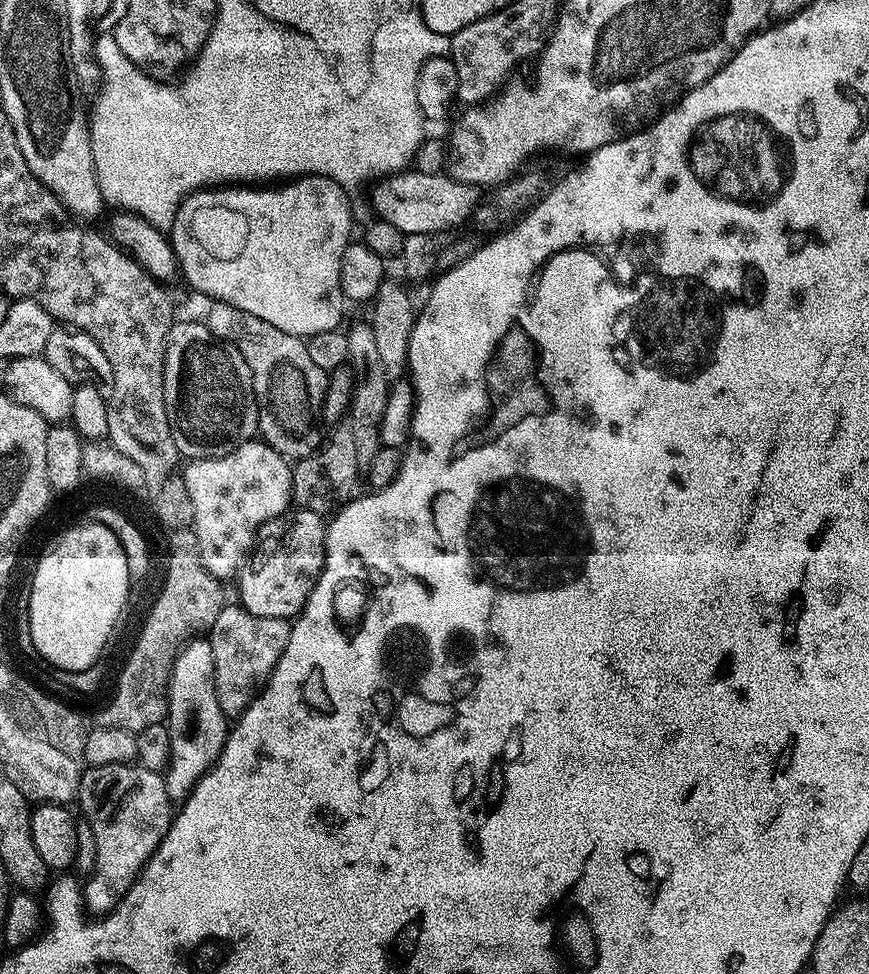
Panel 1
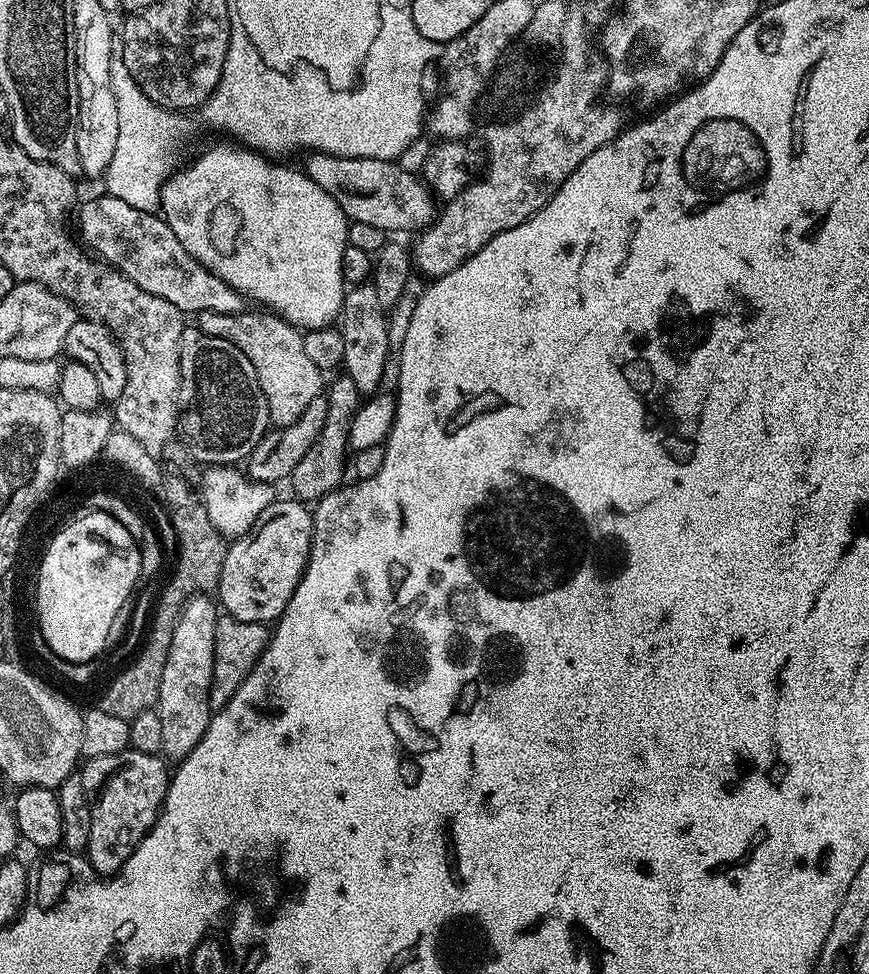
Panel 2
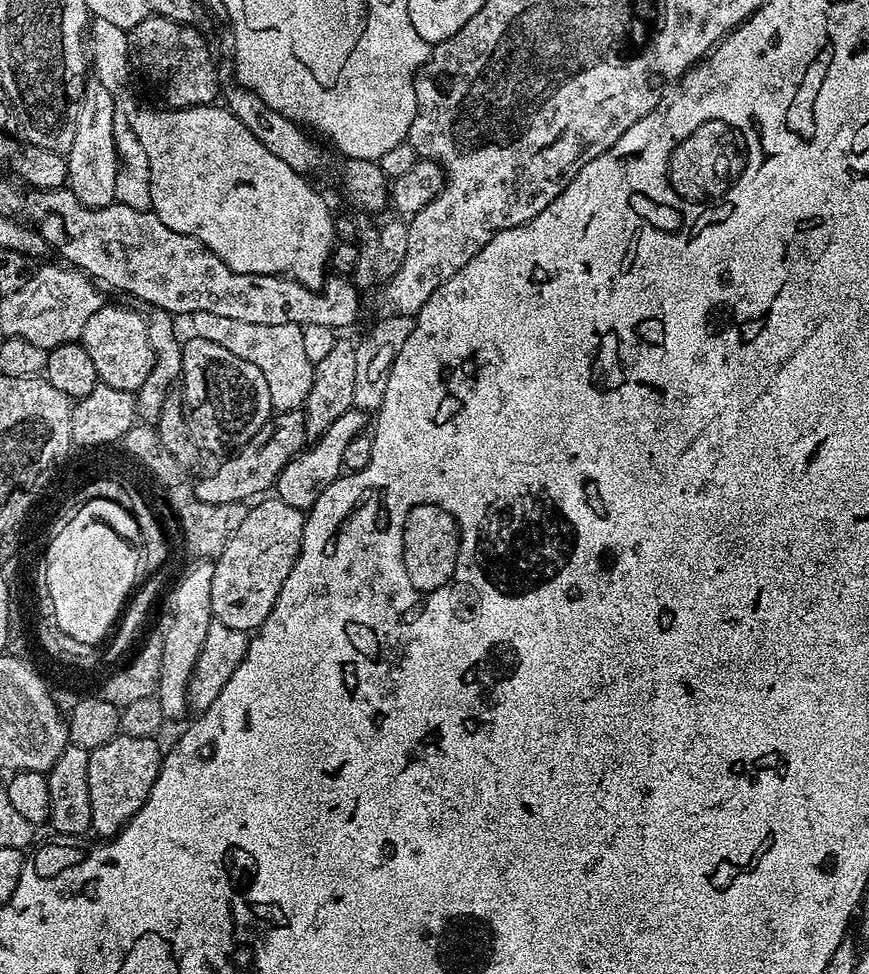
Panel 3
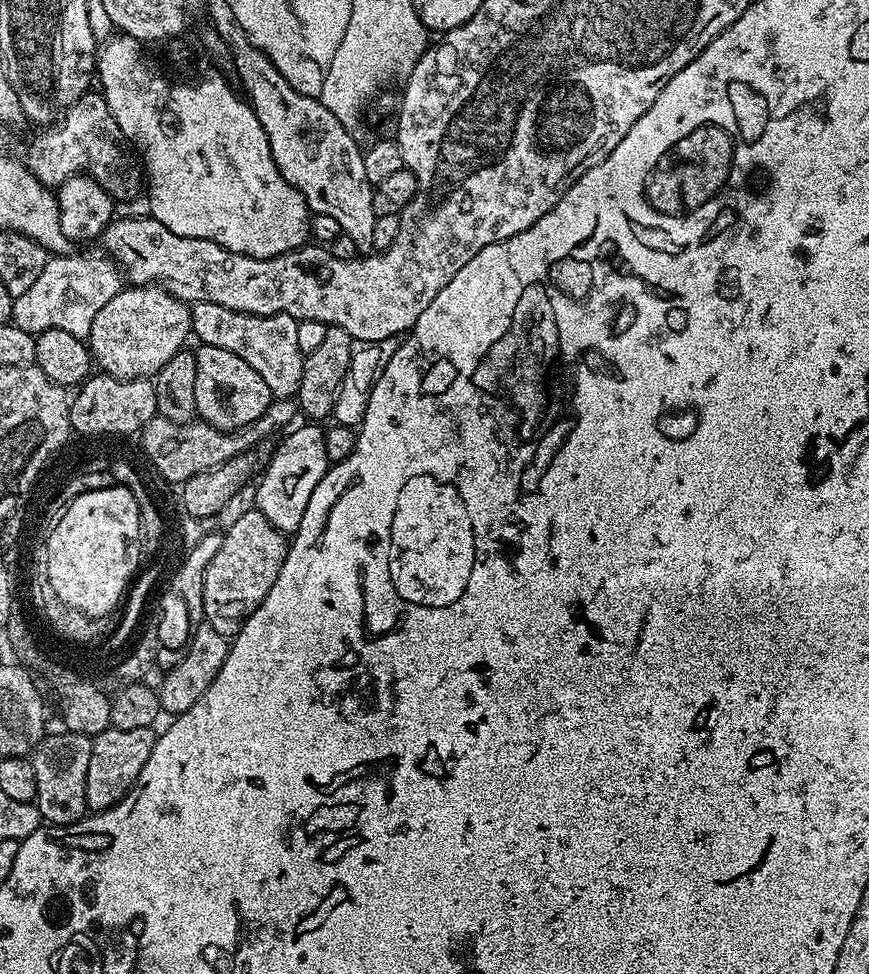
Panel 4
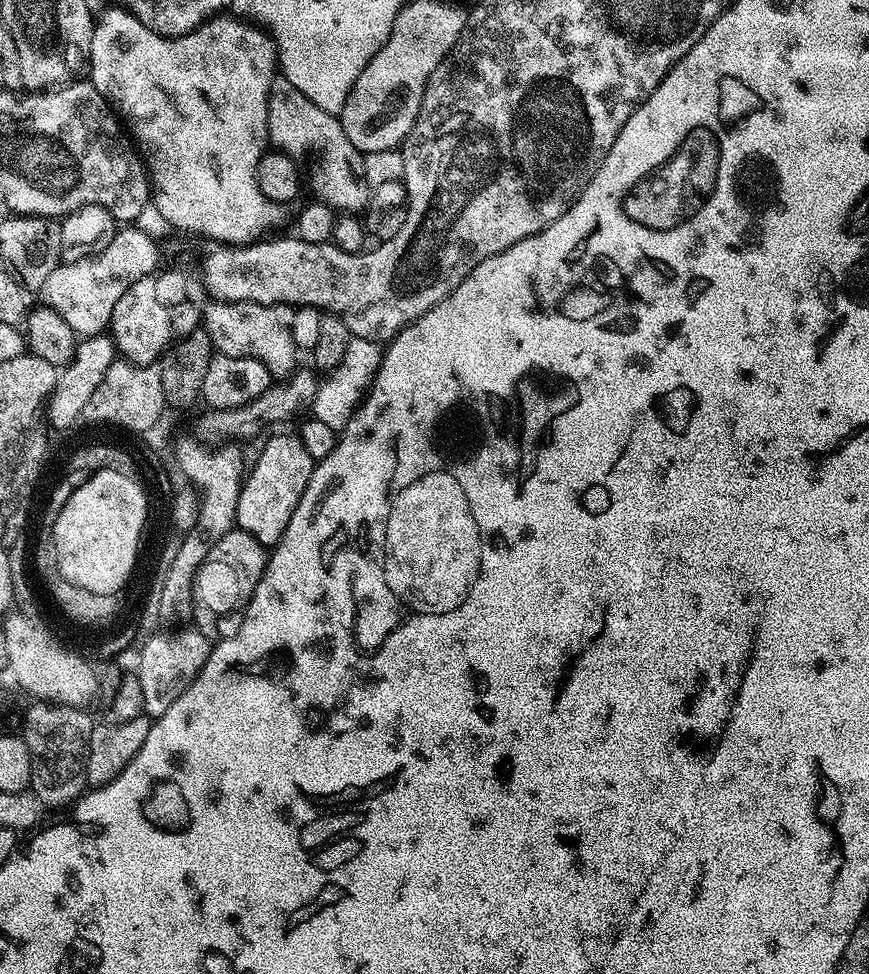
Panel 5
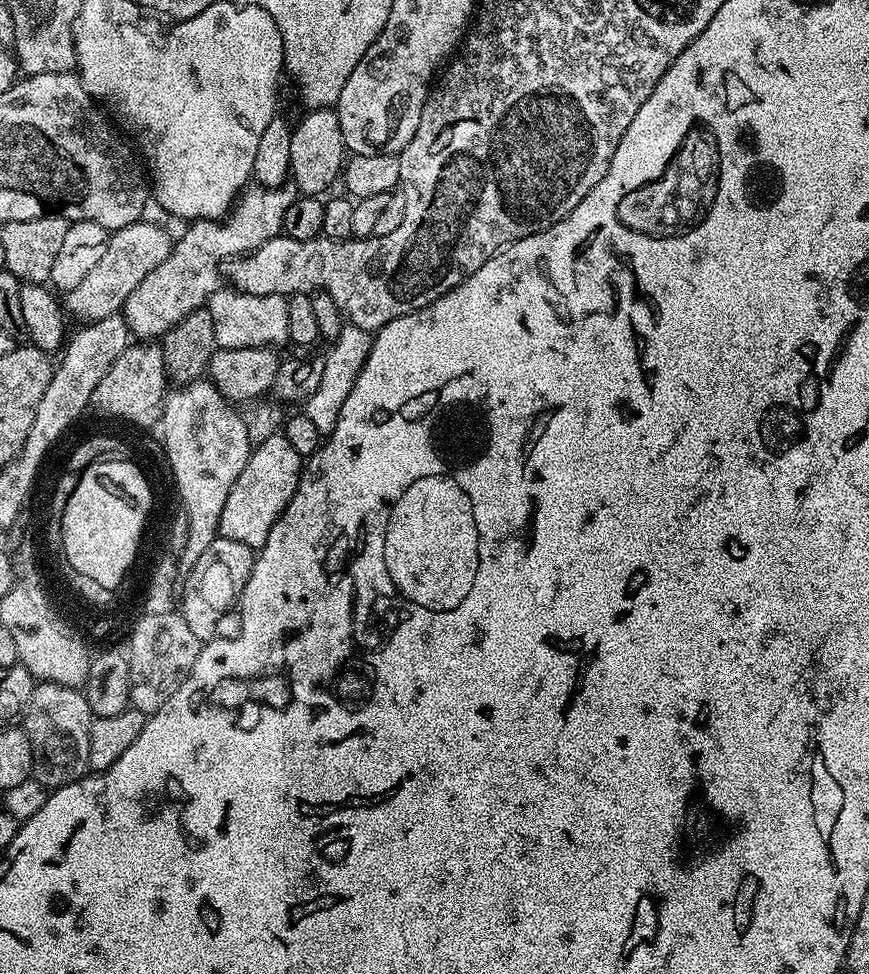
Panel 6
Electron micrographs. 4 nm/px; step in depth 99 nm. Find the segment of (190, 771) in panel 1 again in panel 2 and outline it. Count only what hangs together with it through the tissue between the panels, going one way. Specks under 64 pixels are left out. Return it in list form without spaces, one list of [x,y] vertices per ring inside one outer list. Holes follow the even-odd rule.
[[[197,594],[184,603],[176,619],[174,638],[170,638],[166,666],[162,666],[162,686],[154,710],[162,718],[163,755],[172,762],[187,758],[190,750],[202,742],[202,734],[206,734],[206,726],[212,721],[214,709],[208,701],[208,691],[214,670],[214,634],[218,608],[213,597],[211,600],[208,596],[211,595]]]

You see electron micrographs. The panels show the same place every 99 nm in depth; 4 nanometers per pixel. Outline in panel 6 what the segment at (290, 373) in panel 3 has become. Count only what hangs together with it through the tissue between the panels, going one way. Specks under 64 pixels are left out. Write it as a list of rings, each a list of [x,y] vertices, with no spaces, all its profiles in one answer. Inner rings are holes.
[[[222,286],[210,294],[206,305],[214,322],[217,348],[242,350],[243,348],[270,348],[289,343],[290,317],[286,314],[287,299],[278,294],[248,294],[231,286]]]

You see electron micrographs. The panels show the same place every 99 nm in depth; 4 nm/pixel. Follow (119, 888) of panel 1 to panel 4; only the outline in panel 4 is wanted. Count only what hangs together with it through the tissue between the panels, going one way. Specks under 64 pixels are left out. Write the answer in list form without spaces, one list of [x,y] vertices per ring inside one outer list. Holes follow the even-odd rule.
[[[111,727],[102,734],[91,737],[90,764],[86,773],[86,802],[89,813],[101,812],[114,806],[130,791],[138,774],[142,774],[142,766],[146,766],[146,758],[150,758],[150,750],[154,750],[157,735],[155,727],[142,730],[118,730]]]

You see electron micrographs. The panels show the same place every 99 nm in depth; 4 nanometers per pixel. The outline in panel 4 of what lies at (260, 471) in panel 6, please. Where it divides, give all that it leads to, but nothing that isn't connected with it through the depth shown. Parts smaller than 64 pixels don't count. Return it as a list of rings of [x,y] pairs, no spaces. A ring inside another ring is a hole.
[[[304,422],[301,428],[295,428],[277,446],[276,453],[267,457],[256,484],[255,511],[261,512],[270,526],[285,534],[296,533],[302,522],[302,514],[306,514],[306,505],[310,503],[314,486],[318,486],[330,467],[326,458],[325,429],[316,422]]]

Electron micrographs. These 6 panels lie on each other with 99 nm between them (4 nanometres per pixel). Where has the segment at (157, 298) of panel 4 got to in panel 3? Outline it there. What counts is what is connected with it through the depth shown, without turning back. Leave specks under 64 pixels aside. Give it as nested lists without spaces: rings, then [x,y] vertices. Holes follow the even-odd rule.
[[[99,308],[86,322],[79,343],[84,345],[86,354],[90,354],[94,362],[96,379],[101,384],[114,390],[122,390],[135,394],[142,386],[152,369],[156,357],[150,346],[148,337],[148,321],[143,315],[139,316],[132,308]]]

